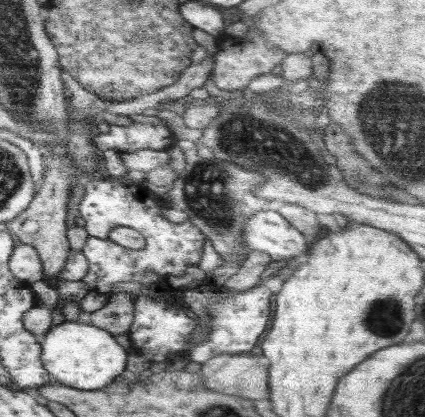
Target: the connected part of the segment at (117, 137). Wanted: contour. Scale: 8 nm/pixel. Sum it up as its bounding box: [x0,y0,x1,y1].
[93,123,175,153]

